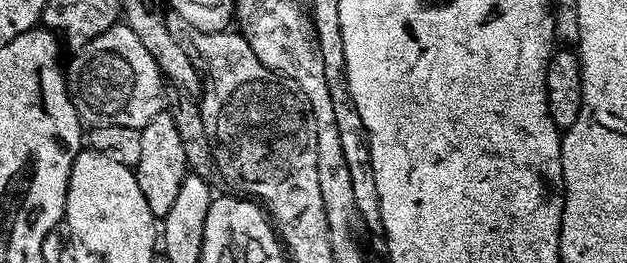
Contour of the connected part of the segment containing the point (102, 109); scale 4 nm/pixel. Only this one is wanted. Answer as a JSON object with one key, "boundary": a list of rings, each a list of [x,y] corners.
{"boundary":[[[119,24],[108,28],[108,32],[104,32],[100,36],[96,36],[96,40],[92,40],[88,44],[84,44],[82,50],[77,51],[73,55],[74,59],[69,59],[68,65],[65,67],[66,87],[70,89],[70,99],[76,108],[79,120],[82,121],[83,127],[93,128],[95,126],[107,126],[108,124],[124,124],[124,128],[136,128],[141,130],[148,124],[148,120],[152,120],[152,116],[163,113],[164,110],[164,79],[161,70],[158,69],[156,60],[152,60],[152,52],[148,52],[148,48],[144,48],[144,44],[140,44],[136,32],[132,32],[132,28],[128,28],[125,24]]]}

